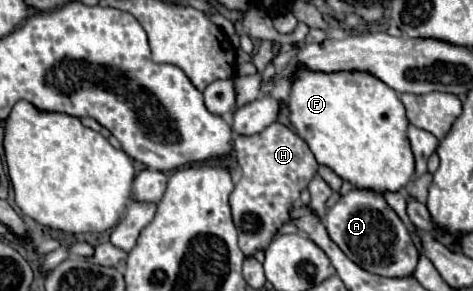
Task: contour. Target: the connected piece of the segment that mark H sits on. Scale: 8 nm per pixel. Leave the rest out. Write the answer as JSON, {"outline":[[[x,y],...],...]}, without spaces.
{"outline":[[[273,122],[263,132],[253,136],[237,136],[233,142],[239,162],[241,178],[231,192],[229,204],[233,222],[239,232],[239,248],[245,256],[253,256],[257,250],[265,250],[279,228],[289,220],[289,212],[301,196],[301,190],[317,176],[317,160],[307,142],[291,128]]]}

